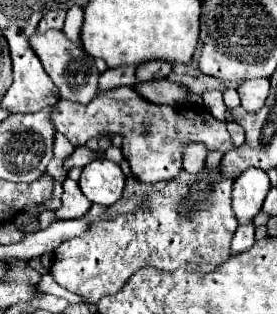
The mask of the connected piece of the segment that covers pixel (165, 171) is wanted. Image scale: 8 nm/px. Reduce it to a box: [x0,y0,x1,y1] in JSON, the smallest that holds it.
[51,87,231,183]

